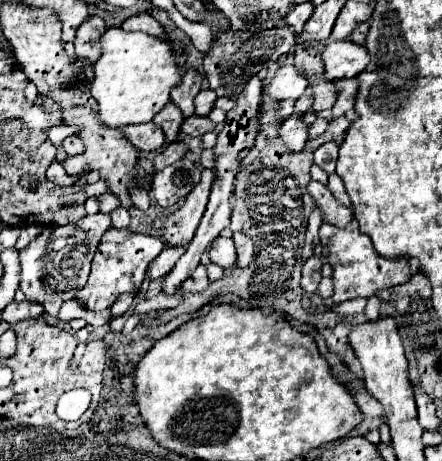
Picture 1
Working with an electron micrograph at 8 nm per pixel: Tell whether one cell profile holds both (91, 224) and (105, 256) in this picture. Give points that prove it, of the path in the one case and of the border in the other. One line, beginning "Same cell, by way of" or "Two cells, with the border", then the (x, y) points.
Two cells, with the border (75, 299), (78, 289), (84, 287), (88, 282), (92, 259), (96, 254), (100, 239), (112, 226)

